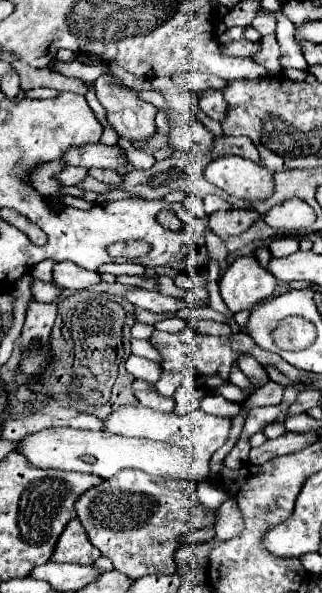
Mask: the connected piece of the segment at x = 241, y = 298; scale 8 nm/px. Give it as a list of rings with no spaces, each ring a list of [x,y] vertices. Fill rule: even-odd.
[[[236,258],[220,280],[220,296],[230,314],[252,308],[254,304],[276,294],[278,280],[258,264],[256,258]]]

